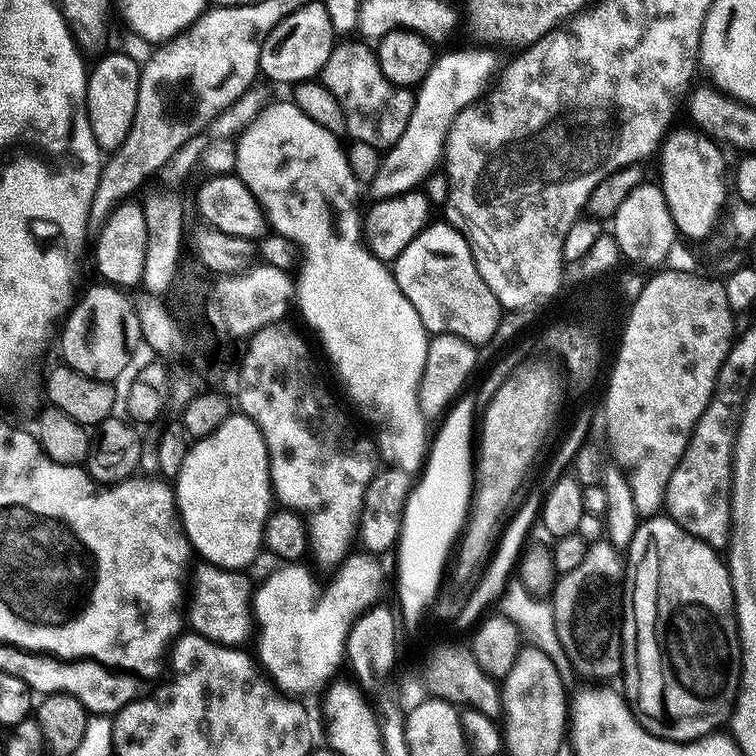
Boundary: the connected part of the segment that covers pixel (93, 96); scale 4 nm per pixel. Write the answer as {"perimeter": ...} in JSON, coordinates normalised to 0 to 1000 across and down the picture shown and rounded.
{"perimeter":[[[148,69],[127,86],[120,86],[114,114],[114,146],[124,188],[130,188],[134,202],[148,204],[167,188],[172,167],[177,161],[177,146],[183,140],[183,114],[187,86],[175,74]]]}

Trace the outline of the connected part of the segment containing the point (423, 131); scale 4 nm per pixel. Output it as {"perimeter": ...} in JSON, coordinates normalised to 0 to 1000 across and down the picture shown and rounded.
{"perimeter":[[[630,62],[635,63],[614,63],[610,69],[593,69],[589,74],[578,73],[573,78],[571,90],[549,118],[545,149],[542,161],[537,161],[537,172],[528,175],[519,197],[507,202],[500,230],[492,237],[489,253],[497,265],[509,265],[554,250],[581,224],[577,221],[583,221],[587,189],[593,187],[593,173],[601,156],[612,143],[631,136],[647,120],[663,89],[661,79],[651,70],[655,67],[649,62]]]}

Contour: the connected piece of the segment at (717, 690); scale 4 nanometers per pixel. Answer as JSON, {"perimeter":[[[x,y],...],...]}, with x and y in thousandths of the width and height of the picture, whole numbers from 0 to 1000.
{"perimeter":[[[869,680],[858,683],[843,698],[837,714],[841,716],[841,725],[835,721],[828,726],[828,741],[847,741],[847,762],[836,762],[841,767],[841,807],[833,815],[847,815],[847,935],[852,937],[852,954],[847,958],[856,968],[862,968],[866,974],[873,974],[878,979],[897,979],[909,981],[911,979],[927,979],[930,974],[943,972],[948,967],[947,963],[952,956],[962,954],[968,946],[970,937],[974,935],[974,915],[979,910],[979,828],[974,823],[974,792],[971,791],[971,780],[968,779],[968,759],[963,755],[963,749],[956,735],[948,726],[939,724],[934,717],[929,717],[923,712],[918,712],[918,706],[913,706],[907,701],[902,701],[902,696],[897,696],[897,690],[892,690],[888,683],[882,680]]]}

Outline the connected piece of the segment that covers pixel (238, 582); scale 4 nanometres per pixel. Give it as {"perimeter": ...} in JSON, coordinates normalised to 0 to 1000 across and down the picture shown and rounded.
{"perimeter":[[[261,745],[254,757],[254,790],[246,794],[246,825],[261,841],[270,841],[286,852],[321,853],[328,835],[335,835],[336,817],[331,806],[336,786],[335,769],[323,763],[317,754],[300,754],[286,746]]]}

